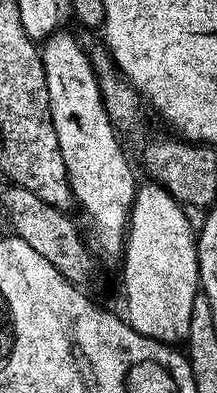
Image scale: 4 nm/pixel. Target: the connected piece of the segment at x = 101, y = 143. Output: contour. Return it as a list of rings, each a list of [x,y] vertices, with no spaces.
[[[58,29],[43,40],[40,52],[50,117],[54,121],[54,133],[58,133],[58,149],[62,149],[62,159],[66,161],[72,198],[78,207],[80,203],[85,217],[92,222],[101,253],[108,259],[119,260],[124,253],[128,217],[132,214],[138,179],[132,176],[132,167],[120,148],[118,132],[108,119],[85,46],[64,30]]]

